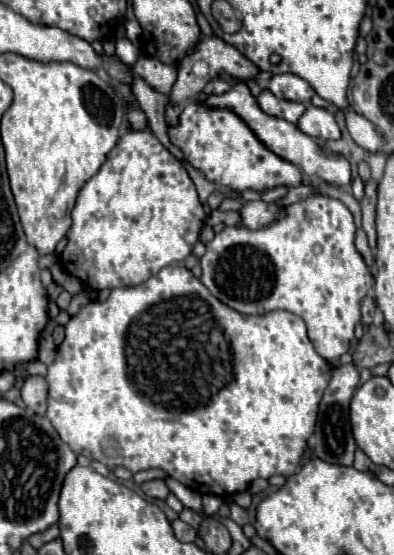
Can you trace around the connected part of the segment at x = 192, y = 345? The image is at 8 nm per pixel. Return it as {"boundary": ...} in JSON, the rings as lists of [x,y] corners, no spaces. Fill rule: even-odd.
{"boundary":[[[169,265],[163,267],[157,275],[147,279],[145,283],[137,287],[125,287],[125,289],[113,289],[109,293],[109,299],[105,303],[89,303],[85,305],[77,315],[69,319],[65,325],[65,341],[57,349],[57,359],[49,367],[47,383],[49,383],[49,407],[47,417],[57,429],[59,437],[77,453],[85,455],[89,459],[105,463],[109,469],[123,465],[131,473],[159,467],[169,473],[169,477],[177,479],[185,487],[197,491],[197,493],[213,493],[219,497],[233,495],[239,491],[245,491],[251,481],[263,477],[269,479],[271,475],[283,475],[289,477],[295,473],[297,465],[303,459],[303,453],[307,449],[307,441],[313,435],[315,419],[317,419],[317,407],[323,397],[323,391],[331,379],[331,365],[317,355],[313,349],[307,329],[301,317],[289,313],[289,311],[269,311],[265,315],[243,315],[225,303],[221,303],[217,297],[209,293],[209,289],[191,275],[187,267],[181,265]],[[115,439],[119,445],[117,457],[109,457],[103,451],[103,441]]]}

